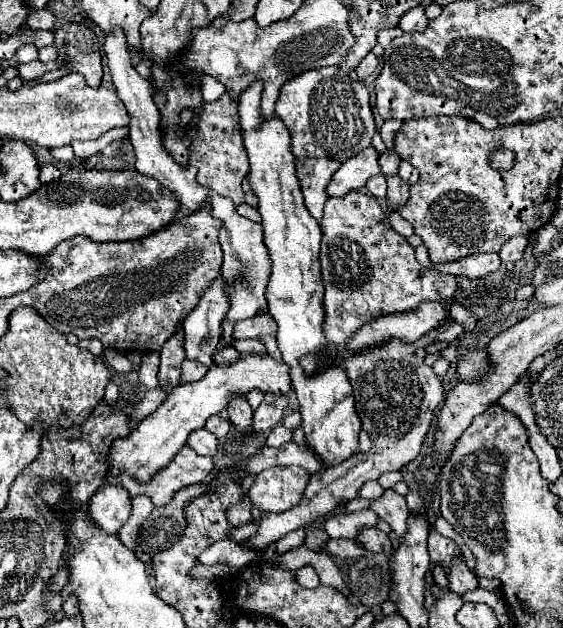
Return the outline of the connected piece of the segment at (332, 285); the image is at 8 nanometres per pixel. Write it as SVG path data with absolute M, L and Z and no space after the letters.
M353 191L347 193L341 199L331 197L325 203L323 219L319 223L323 239L321 239L321 277L325 285L323 295L323 309L325 309L325 337L329 343L333 343L339 351L345 347L349 337L365 323L373 321L379 315L405 311L417 307L421 301L449 301L455 299L457 293L457 277L439 273L437 269L425 269L415 259L415 249L407 243L405 237L393 231L387 213L381 209L381 205L371 197L365 195L365 191Z

